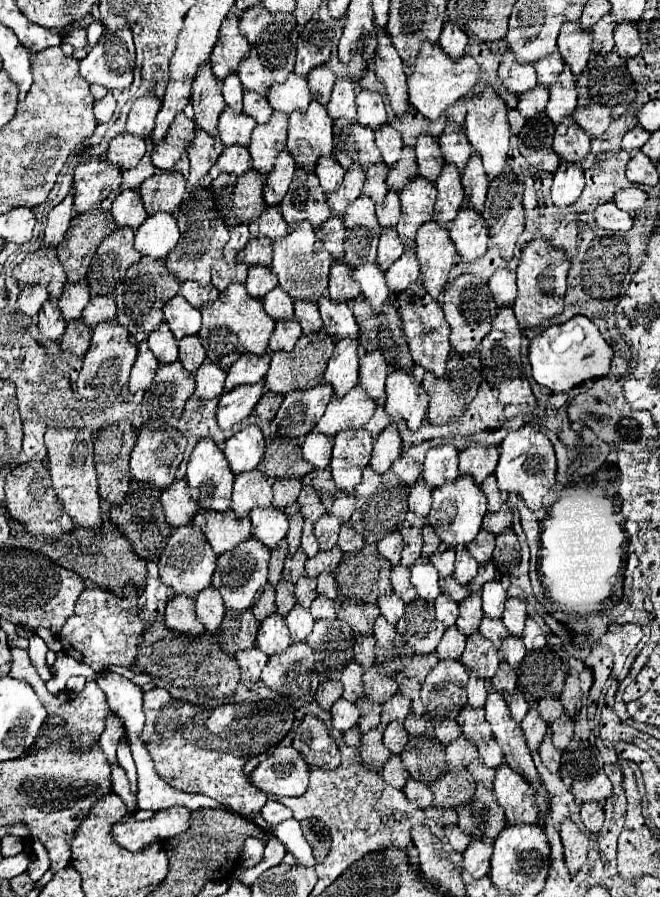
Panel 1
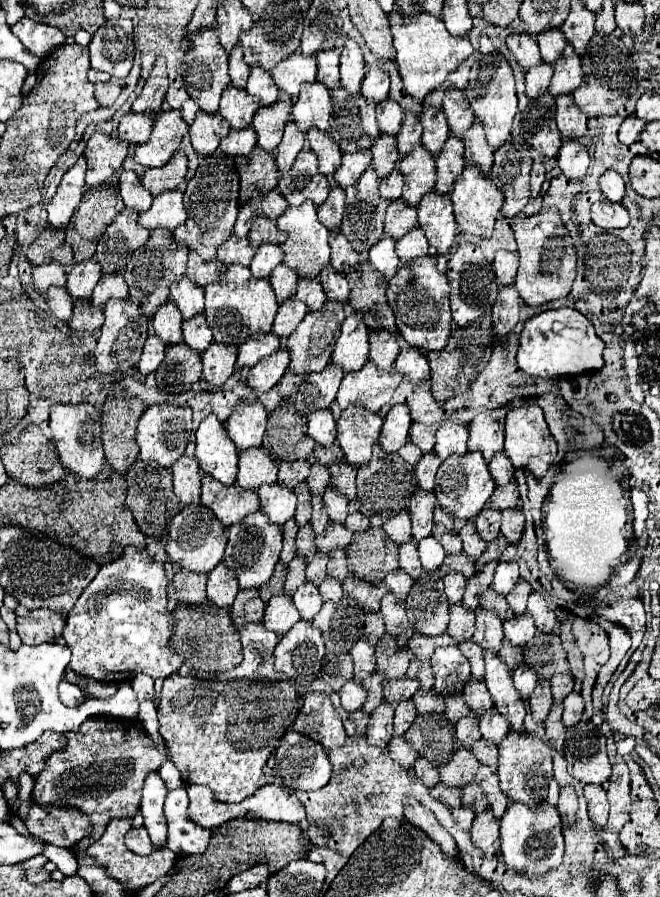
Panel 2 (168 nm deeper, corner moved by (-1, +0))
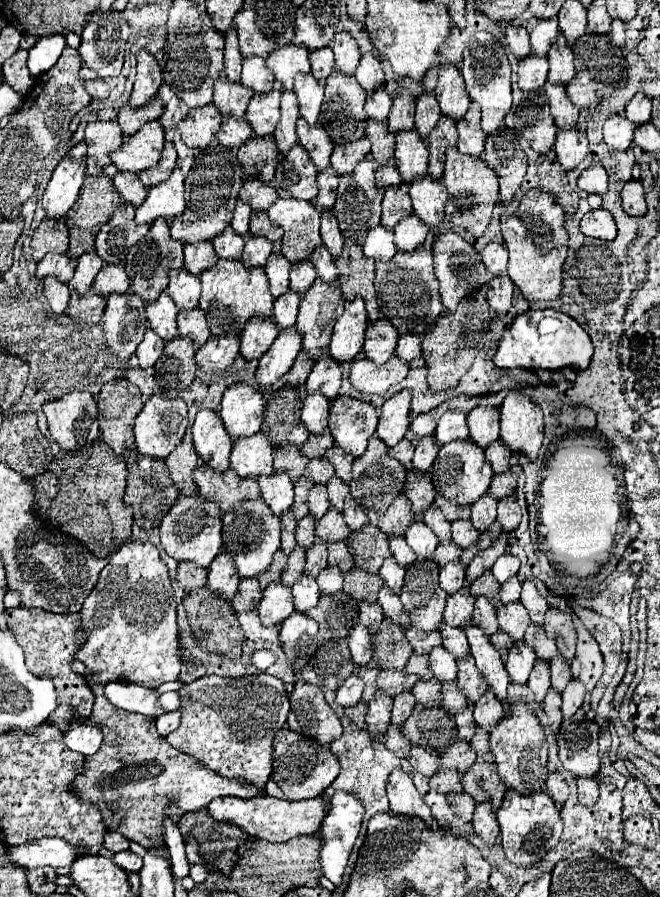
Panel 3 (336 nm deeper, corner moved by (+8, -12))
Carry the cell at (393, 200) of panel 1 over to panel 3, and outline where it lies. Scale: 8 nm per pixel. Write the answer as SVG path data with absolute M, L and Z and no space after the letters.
M385 163L385 167L379 167L375 173L375 181L377 181L377 189L387 191L387 189L399 189L401 185L401 177L397 175L397 169L391 163Z

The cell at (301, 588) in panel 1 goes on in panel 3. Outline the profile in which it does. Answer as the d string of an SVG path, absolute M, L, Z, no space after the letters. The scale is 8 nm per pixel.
M315 539L315 545L307 551L307 563L303 573L317 579L317 575L327 567L327 543Z

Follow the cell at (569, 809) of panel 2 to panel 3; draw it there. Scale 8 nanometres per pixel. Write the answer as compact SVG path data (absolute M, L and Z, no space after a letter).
M551 773L549 779L547 779L547 789L545 789L545 793L553 799L553 803L555 803L557 807L561 807L561 805L567 801L567 797L569 797L569 787L567 787L567 783L565 783L565 779L563 779L561 775Z

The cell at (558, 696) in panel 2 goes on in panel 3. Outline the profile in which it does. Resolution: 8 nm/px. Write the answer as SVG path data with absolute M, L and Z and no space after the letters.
M555 657L555 659L551 661L551 687L553 687L557 693L563 693L563 689L567 687L569 681L571 681L569 665L567 665L561 657Z

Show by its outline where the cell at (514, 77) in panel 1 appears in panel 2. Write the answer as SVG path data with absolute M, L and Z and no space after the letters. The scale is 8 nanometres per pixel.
M512 33L506 37L506 45L510 49L510 53L516 57L518 65L528 71L530 67L536 67L542 63L540 51L538 51L538 43L532 35L528 33Z

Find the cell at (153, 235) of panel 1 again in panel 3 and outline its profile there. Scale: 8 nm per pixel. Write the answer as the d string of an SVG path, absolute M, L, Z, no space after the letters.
M179 167L173 171L173 175L165 181L159 183L157 187L151 187L147 193L147 199L143 205L137 209L135 223L153 223L155 219L175 219L181 215L185 209L185 199L183 199L183 175Z

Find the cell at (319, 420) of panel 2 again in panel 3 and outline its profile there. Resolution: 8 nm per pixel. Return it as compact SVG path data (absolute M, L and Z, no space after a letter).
M321 393L305 397L301 409L301 423L311 435L321 435L327 429L327 417L329 417L329 401Z

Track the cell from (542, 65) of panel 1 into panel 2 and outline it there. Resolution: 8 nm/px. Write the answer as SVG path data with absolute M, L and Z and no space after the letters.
M554 29L554 31L542 31L542 39L538 39L538 45L540 45L540 53L542 53L542 59L546 63L556 63L558 57L562 55L564 47L566 47L566 37L562 35L560 29Z

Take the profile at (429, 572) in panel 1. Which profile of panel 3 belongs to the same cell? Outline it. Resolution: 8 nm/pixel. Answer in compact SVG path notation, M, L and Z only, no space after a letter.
M413 521L409 525L409 531L405 533L405 539L409 547L415 551L417 559L427 559L427 561L433 559L437 537L433 535L433 531L429 531L429 527L425 527L423 521Z

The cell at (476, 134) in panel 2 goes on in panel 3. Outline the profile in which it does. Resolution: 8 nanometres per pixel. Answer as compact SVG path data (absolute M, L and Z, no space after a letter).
M471 105L465 119L461 119L461 123L457 123L457 131L459 131L457 149L475 159L479 159L483 155L483 145L485 145L485 133L481 131L479 117L481 117L481 111L477 111L477 107Z

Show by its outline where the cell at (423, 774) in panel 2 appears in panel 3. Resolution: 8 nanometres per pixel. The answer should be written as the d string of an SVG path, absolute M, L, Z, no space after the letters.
M413 745L411 747L411 755L409 755L409 763L411 767L423 775L425 779L431 779L437 771L439 771L439 763L437 763L439 755L435 751L429 751L429 749L423 749L423 747L417 747Z

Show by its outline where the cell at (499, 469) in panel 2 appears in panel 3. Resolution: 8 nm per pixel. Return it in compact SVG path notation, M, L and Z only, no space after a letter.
M495 441L491 443L487 449L485 449L485 457L489 459L487 463L491 465L493 473L505 473L509 469L509 451L505 451L505 447L501 447L501 441Z

